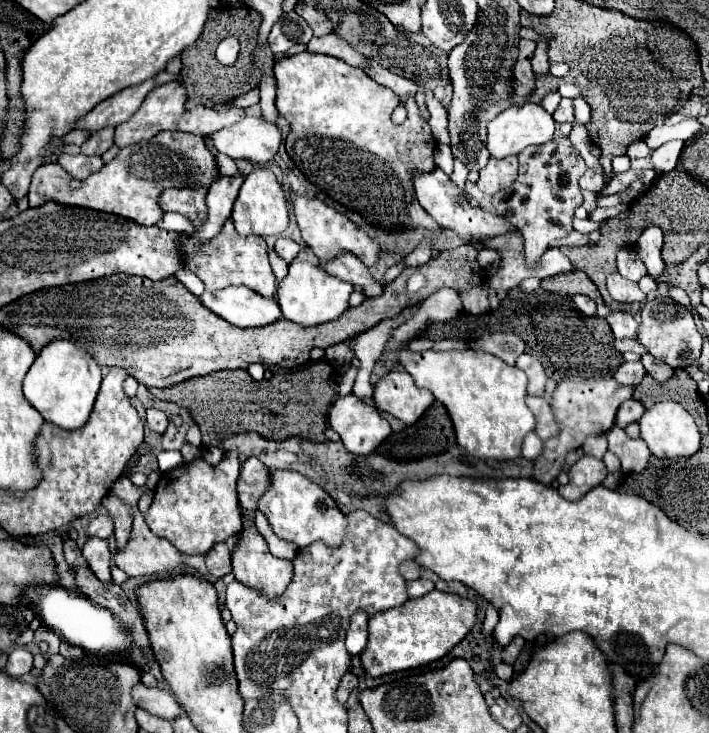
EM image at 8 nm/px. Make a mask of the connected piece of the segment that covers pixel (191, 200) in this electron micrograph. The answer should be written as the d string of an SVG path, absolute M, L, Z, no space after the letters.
M169 188L161 194L161 208L165 212L181 212L193 220L193 224L199 228L199 222L207 216L207 206L205 206L205 196L207 190L191 190L191 188Z

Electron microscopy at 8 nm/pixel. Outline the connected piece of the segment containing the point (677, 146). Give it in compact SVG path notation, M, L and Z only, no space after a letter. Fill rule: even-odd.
M681 140L667 142L667 144L663 144L661 148L653 150L653 154L651 154L653 168L655 168L659 174L669 172L669 170L675 170L677 160L679 160L679 156L681 156L681 150L683 150L683 142L681 142Z

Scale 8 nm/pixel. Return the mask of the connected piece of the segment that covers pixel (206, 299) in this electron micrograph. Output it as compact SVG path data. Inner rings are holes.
M227 286L221 290L205 290L199 296L199 302L221 316L233 326L265 326L281 318L279 304L271 298L261 298L245 286Z

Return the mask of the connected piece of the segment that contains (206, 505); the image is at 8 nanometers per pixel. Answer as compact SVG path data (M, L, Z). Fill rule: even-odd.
M237 450L227 452L227 456L213 468L205 460L193 460L171 472L161 474L155 488L153 504L145 516L151 532L159 538L169 540L183 554L207 554L213 544L237 536L243 528L241 508L237 502L237 478L239 478Z

